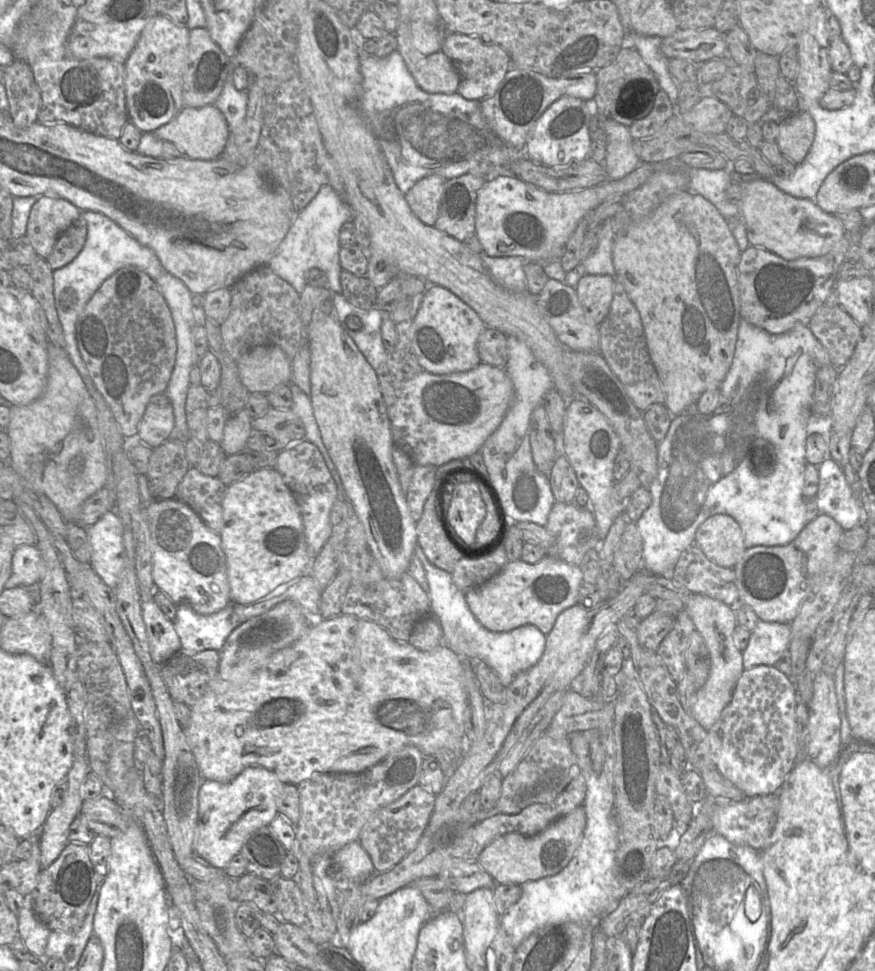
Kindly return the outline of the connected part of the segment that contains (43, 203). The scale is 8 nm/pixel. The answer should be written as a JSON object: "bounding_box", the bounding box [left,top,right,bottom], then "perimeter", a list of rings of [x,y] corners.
{"bounding_box":[26,195,82,259],"perimeter":[[[42,195],[33,204],[26,235],[38,256],[46,259],[57,238],[82,212],[74,204],[56,195]]]}

